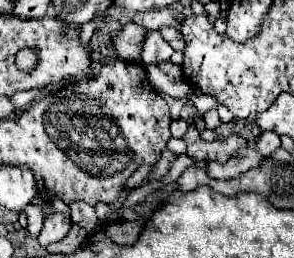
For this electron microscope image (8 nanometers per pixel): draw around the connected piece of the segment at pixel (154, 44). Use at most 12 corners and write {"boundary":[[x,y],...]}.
{"boundary":[[148,32],[142,62],[158,64],[170,60],[174,50],[160,36]]}

